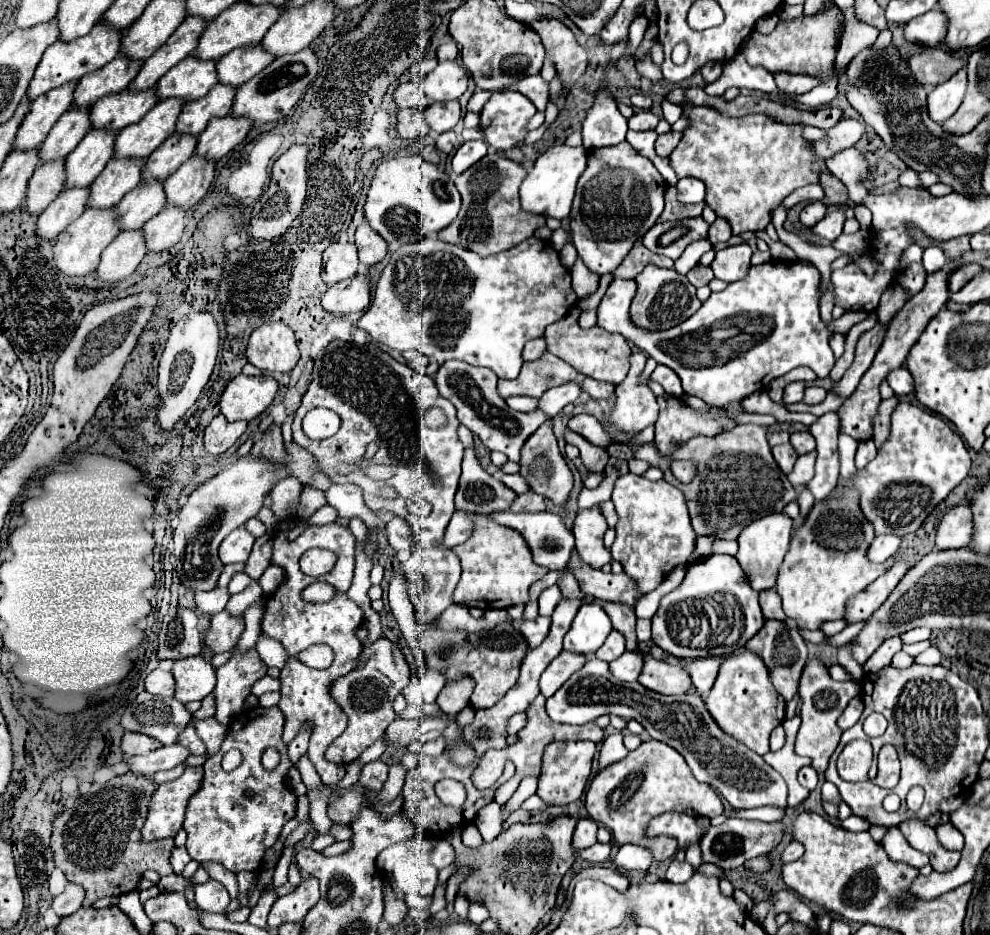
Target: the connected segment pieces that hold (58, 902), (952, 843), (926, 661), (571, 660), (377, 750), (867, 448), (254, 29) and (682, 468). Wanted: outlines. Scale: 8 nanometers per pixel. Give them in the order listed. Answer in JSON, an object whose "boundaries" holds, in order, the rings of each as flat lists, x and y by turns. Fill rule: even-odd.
{"boundaries":[[[67,883,65,891,53,899,51,909,53,909,53,911,59,915,59,917,67,917,67,915,75,913,75,911,81,907,83,897,85,897,83,887,73,885,73,883]],[[943,823,935,829,937,829,937,837,941,839,941,845,945,849,951,849,951,851,961,851,963,849,963,835,951,823]],[[931,646,924,652,917,655,915,658,915,662,923,665,939,665,941,654,937,648]],[[561,651,545,669,545,673,541,675,539,687,541,687,541,695,551,697,577,669,581,669,585,665,587,657,581,653,573,653,573,651]],[[379,739,377,745,373,745,371,749,367,749,367,751,359,757,359,763,365,765,365,763,369,763,369,761,377,761,377,759,383,755,383,751,385,751,385,745,383,745,383,741]],[[869,439,865,443,859,443,859,449,857,449,857,455,855,455,855,465,857,469,865,467,869,461,873,461,877,455,877,449,875,449,875,443]],[[233,3,205,27,199,37,197,49,193,51,193,57,199,61,215,61,233,49,255,47,263,39,265,31,269,31,269,27,279,19,279,15,281,11,277,7,245,7,245,3]],[[673,461,673,463,671,463,671,471,673,471,673,475,675,475,681,483,691,483,693,477,697,475,697,467,687,465,685,461]]]}

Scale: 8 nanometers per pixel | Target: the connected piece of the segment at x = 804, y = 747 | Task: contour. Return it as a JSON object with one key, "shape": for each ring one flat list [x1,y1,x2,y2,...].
{"shape":[[813,659,805,665,805,671,801,675,801,685,799,685,799,695,803,699,803,705,801,705,801,726,797,733,797,743,795,743,795,749,799,755,805,755,805,757,811,757,813,759,813,767,817,771,825,771,827,769,827,763,833,755,833,751,837,749,839,745,839,739,841,739,841,729,837,727,837,717,845,711,845,708,860,692,859,685,850,681,833,681,829,677,829,671,827,667]]}

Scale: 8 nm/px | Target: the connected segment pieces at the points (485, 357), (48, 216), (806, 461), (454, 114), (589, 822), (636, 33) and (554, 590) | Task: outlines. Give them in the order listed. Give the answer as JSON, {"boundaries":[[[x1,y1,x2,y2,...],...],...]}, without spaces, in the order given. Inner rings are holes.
{"boundaries":[[[427,235,417,243,405,243,403,247,399,247,391,255,389,265,383,269,381,279,377,283,375,299,369,311,359,319,357,327,365,329,375,341,391,349,397,351,415,349,427,357,435,357,439,365,443,365,449,359,459,359,469,365,487,367,498,378,515,379,523,365,521,359,523,345,529,339,541,337,547,325,559,321,577,303,569,269,561,265,559,253,549,241,541,241,535,237,525,239,523,243,519,243,509,251,489,257,481,257,473,251,461,249,461,259,459,259,457,255,445,253,445,247,455,247,455,245,443,243,431,235],[465,295,469,297,463,301,463,305,459,307,449,305,457,303,457,299]],[[89,189,61,191,59,197,39,215,35,235,45,241,57,239,57,235,85,211,85,195,89,195]],[[815,451,811,453,805,453,805,455,799,455,793,471,787,475,789,481,799,489,803,485,807,485,811,479,813,479,813,465,815,465]],[[449,101,449,103,431,103,425,111,423,111,423,119,425,123,435,131,435,133,445,133,451,131,457,121,461,117,459,111,459,103,457,101]],[[581,819,573,833,573,849,581,851,597,843,597,823,593,819]],[[639,15,633,23,631,23,631,27,629,27,629,41,631,41,631,57,633,57,633,53,635,53,635,49,637,49,637,45,641,43,641,39,643,39,643,33,645,33,645,29,647,29,647,25,649,25,649,21,643,17,643,15]],[[557,585,545,589,545,591,539,595,539,613,549,617,549,615,553,613,553,609,555,609,555,605,557,605,559,599,561,599,561,591,559,591]]]}

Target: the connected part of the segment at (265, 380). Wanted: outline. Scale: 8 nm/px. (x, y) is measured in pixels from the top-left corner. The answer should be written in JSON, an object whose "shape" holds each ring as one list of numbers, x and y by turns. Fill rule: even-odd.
{"shape":[[237,375,221,395,219,407,229,421,251,421,259,417,275,399,279,383,271,375]]}

